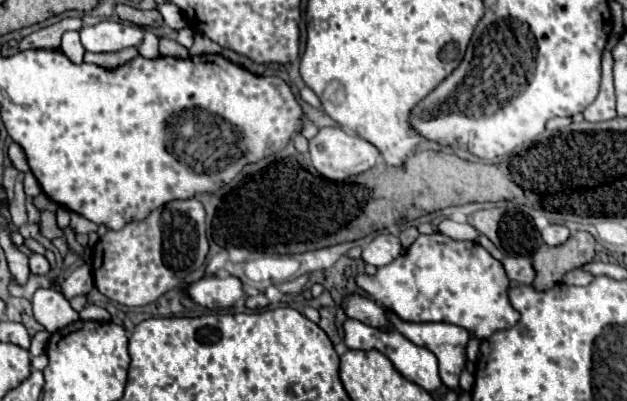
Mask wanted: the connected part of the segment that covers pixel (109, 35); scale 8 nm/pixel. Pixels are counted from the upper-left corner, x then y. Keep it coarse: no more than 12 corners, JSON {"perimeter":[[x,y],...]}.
{"perimeter":[[116,21],[80,29],[86,51],[112,53],[142,43],[142,29]]}

